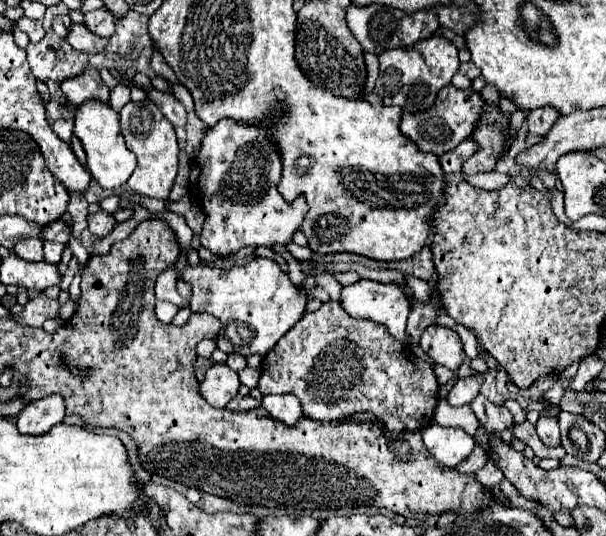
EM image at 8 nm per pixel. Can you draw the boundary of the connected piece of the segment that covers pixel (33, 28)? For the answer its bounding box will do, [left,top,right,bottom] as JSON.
[16,17,44,43]

